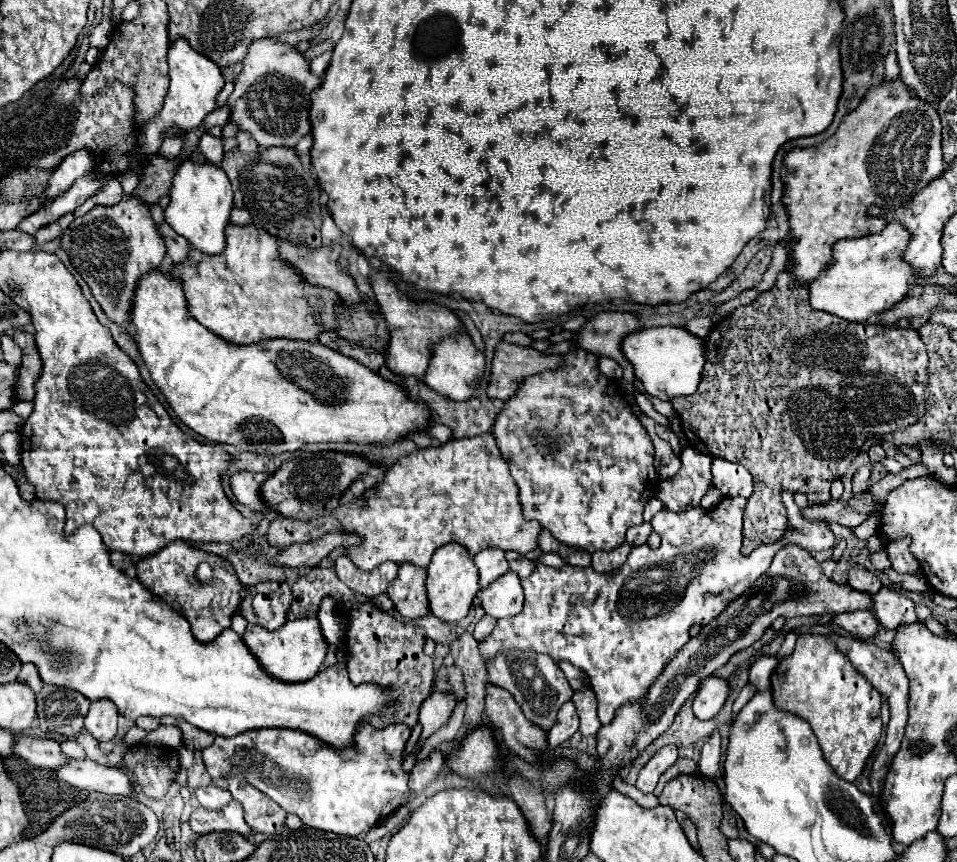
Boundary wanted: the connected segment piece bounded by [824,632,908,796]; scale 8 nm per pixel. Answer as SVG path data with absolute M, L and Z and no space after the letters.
M828 632L824 634L830 642L836 642L834 646L850 660L850 664L886 698L886 702L890 704L890 722L888 722L888 728L886 728L886 742L884 742L884 748L882 752L876 756L874 760L874 766L872 766L872 776L870 776L870 784L872 784L872 792L876 796L880 796L882 792L882 784L884 784L884 776L888 772L888 766L894 758L894 754L898 752L900 748L900 742L904 738L904 726L908 722L908 678L906 674L902 672L902 666L898 662L898 658L890 652L890 650L882 650L878 648L876 644L872 642L864 642L864 640L858 640L858 638L850 638L850 636L842 636L842 634L836 634L836 632Z

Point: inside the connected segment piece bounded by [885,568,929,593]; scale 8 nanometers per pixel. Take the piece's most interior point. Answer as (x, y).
(909, 582)

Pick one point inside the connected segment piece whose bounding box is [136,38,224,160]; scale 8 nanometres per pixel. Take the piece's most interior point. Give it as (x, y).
(194, 81)

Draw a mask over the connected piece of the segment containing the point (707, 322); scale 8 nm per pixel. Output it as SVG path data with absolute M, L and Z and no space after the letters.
M692 318L684 328L688 328L692 334L696 334L696 336L702 336L702 338L706 338L706 334L710 332L710 328L712 328L712 320L710 318Z

